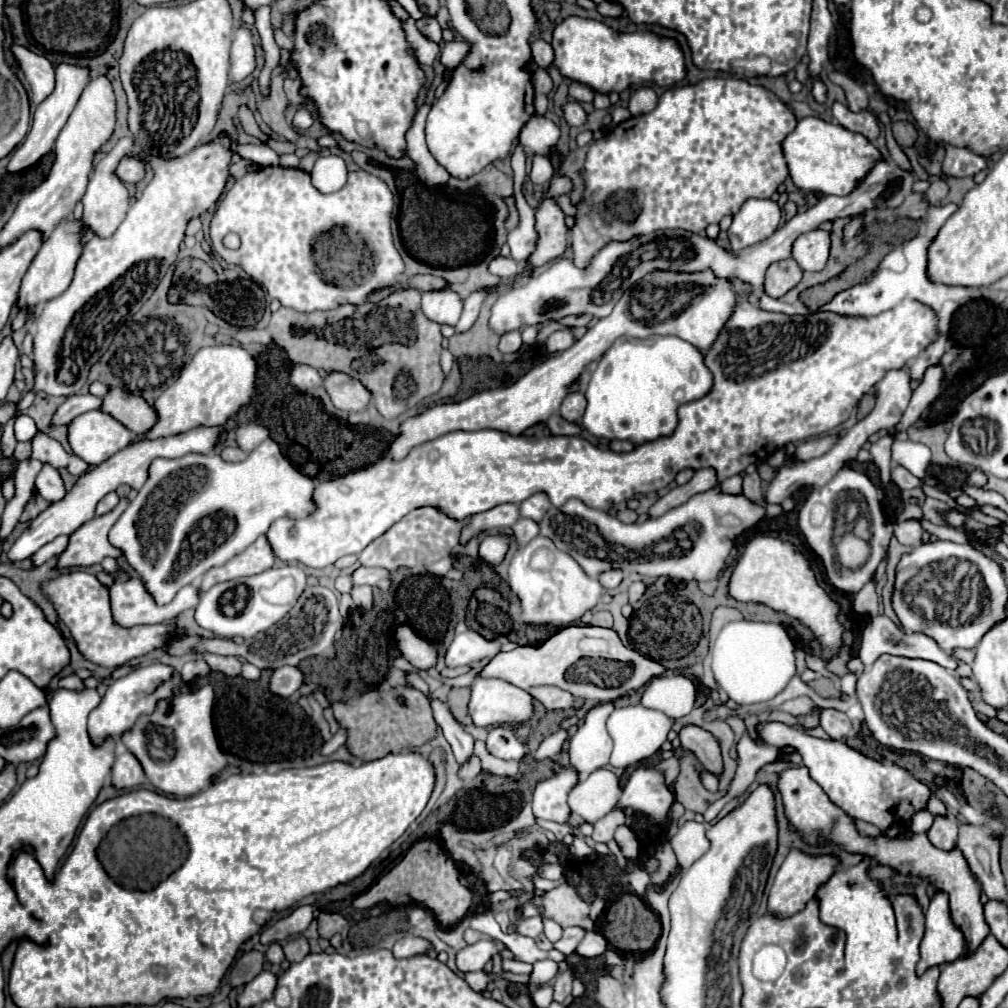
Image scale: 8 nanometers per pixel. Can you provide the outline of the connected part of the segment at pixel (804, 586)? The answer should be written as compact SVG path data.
M758 534L747 542L743 555L737 561L737 567L731 575L729 595L745 603L765 603L775 611L783 611L793 619L801 621L827 647L827 657L841 647L843 627L837 621L837 603L817 585L815 573L809 569L807 559L801 553L797 553L797 549L791 543L785 543L779 537Z

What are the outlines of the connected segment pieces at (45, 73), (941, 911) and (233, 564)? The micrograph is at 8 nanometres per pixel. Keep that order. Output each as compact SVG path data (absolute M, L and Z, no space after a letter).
M13 45L13 53L15 53L21 69L25 71L29 85L31 85L33 101L41 103L45 97L49 97L53 93L55 67L51 65L51 61L45 55L35 53L23 45Z
M935 891L927 909L927 923L921 941L921 959L917 973L921 975L933 965L945 965L965 953L965 935L949 915L949 895Z
M259 537L243 553L239 553L237 557L233 557L225 565L209 569L199 581L199 593L207 593L213 585L223 583L223 581L231 581L231 579L239 579L239 577L247 577L247 575L257 575L273 565L275 565L275 555L273 555L267 539Z

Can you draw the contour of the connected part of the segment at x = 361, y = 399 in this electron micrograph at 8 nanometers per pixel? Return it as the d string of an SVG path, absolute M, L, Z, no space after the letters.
M339 371L327 373L323 387L329 393L333 405L343 411L361 411L371 401L369 391L347 373L339 373Z

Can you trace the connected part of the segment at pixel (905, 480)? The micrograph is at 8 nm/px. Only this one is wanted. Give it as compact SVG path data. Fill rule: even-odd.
M895 465L891 469L891 481L899 489L915 489L915 487L921 487L921 481L915 475L911 475L903 465Z

